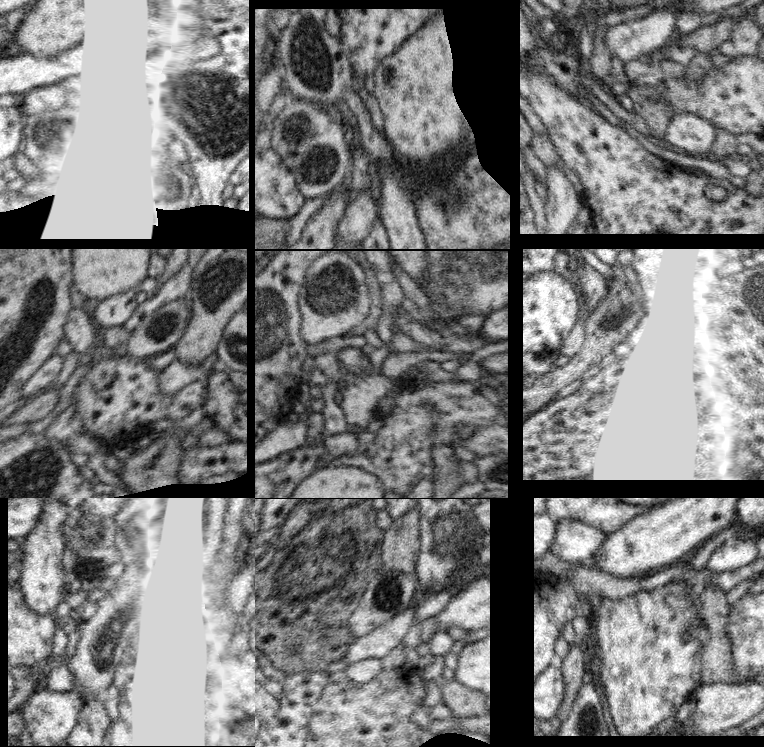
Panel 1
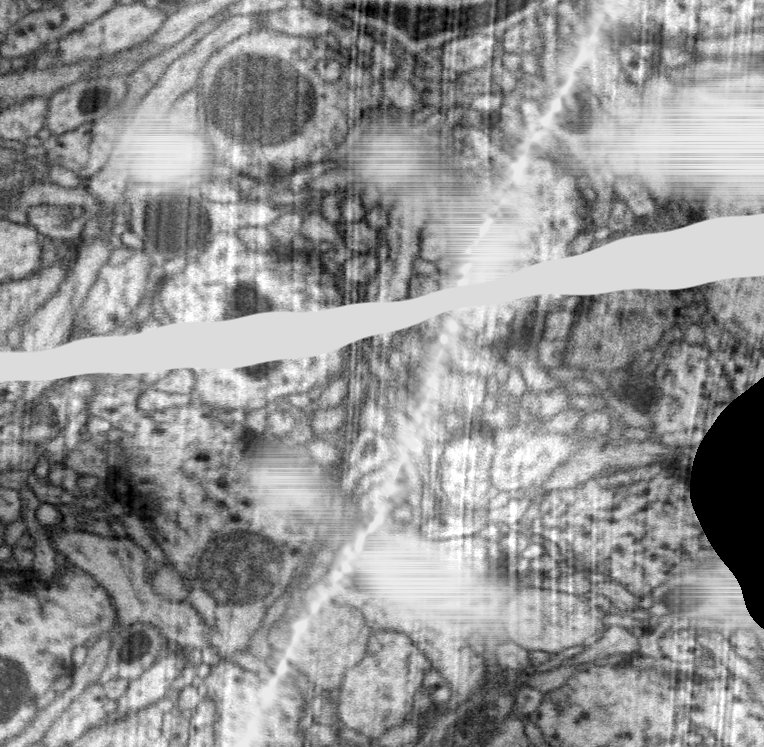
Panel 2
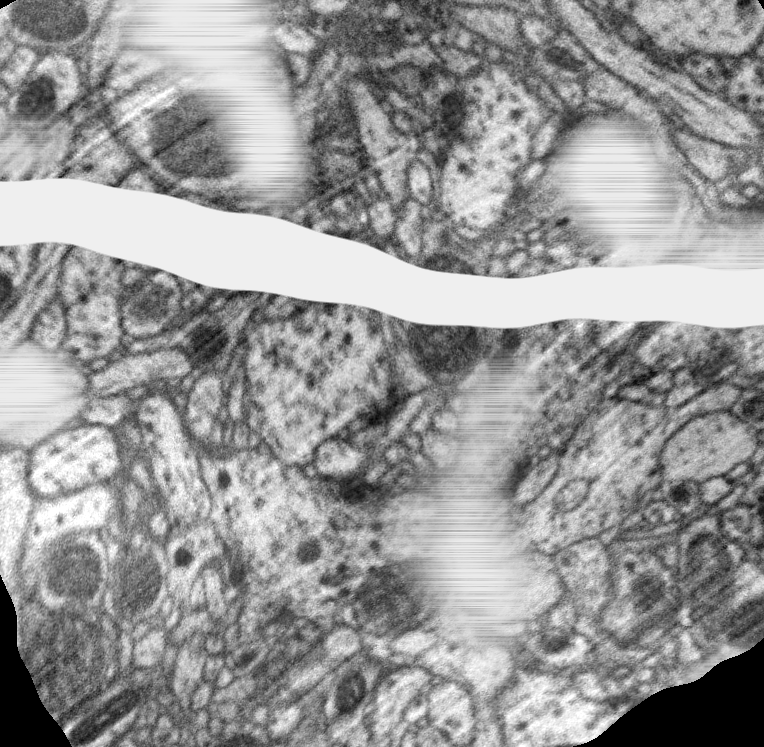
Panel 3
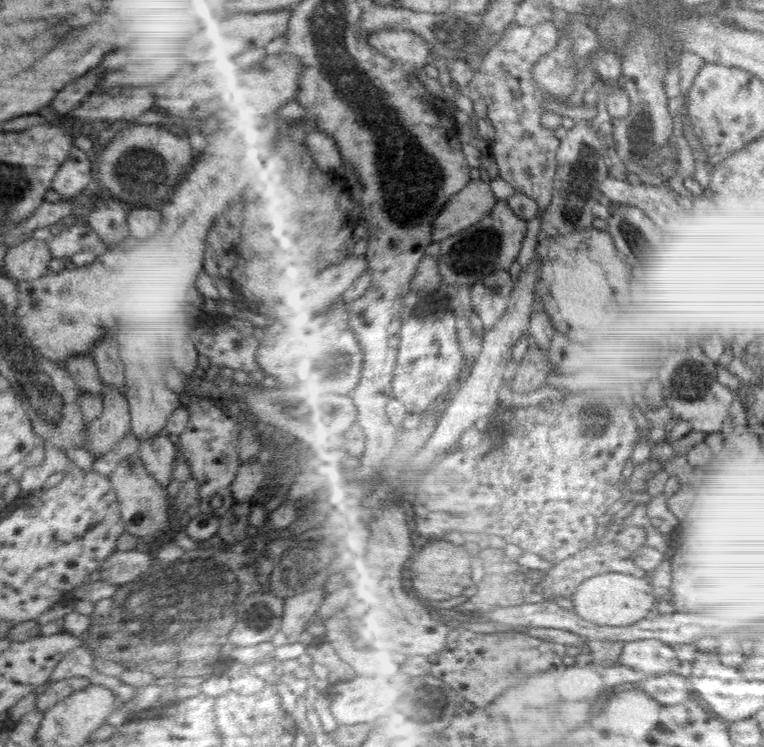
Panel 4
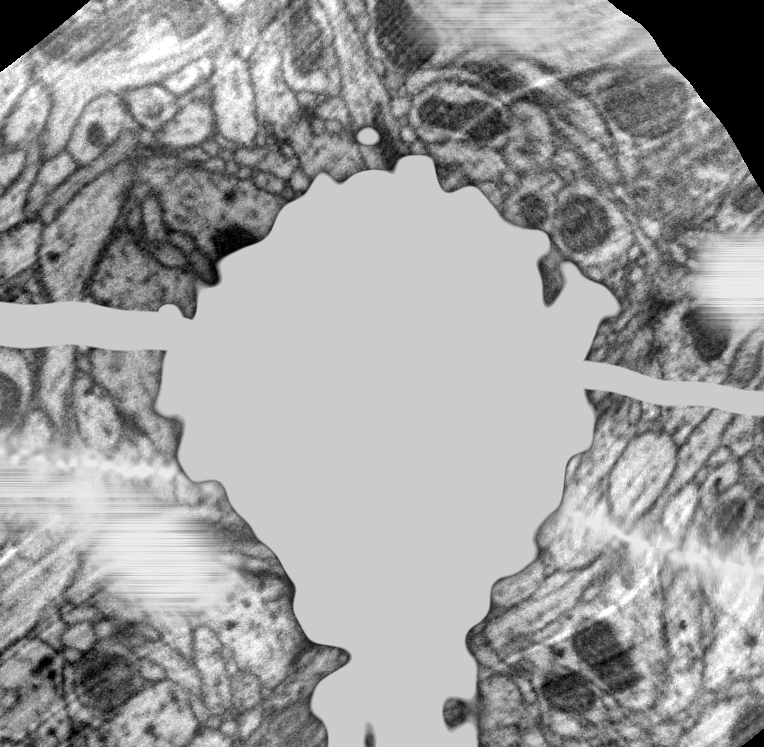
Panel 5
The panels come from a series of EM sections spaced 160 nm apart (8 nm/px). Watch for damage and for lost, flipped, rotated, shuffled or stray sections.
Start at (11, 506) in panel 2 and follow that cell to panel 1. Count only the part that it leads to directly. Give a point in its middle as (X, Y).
(563, 201)

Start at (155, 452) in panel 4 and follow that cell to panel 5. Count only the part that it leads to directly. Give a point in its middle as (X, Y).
(210, 663)

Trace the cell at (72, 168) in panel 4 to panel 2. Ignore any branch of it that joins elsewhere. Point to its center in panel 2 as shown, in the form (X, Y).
(88, 101)

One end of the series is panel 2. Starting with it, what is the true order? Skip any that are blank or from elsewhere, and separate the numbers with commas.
2, 3, 1, 5, 4

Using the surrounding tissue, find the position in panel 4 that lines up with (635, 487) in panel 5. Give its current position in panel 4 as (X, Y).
(607, 605)

